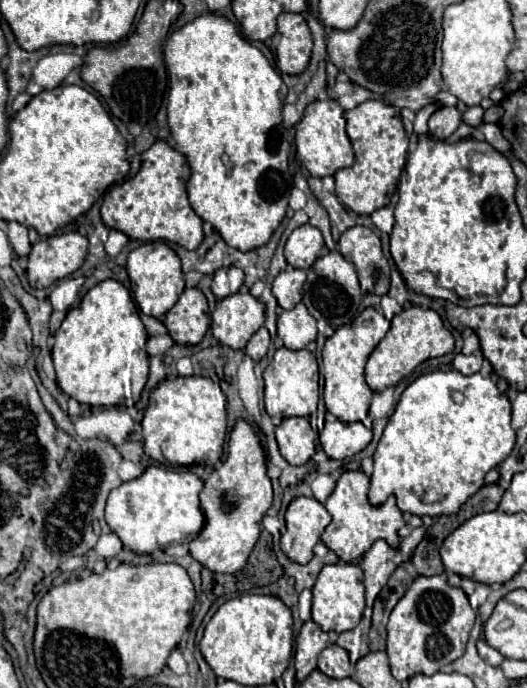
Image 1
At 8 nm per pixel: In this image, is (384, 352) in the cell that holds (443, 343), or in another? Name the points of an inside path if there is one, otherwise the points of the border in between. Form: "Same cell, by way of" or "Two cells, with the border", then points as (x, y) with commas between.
Same cell, by way of (419, 337), (400, 345)

